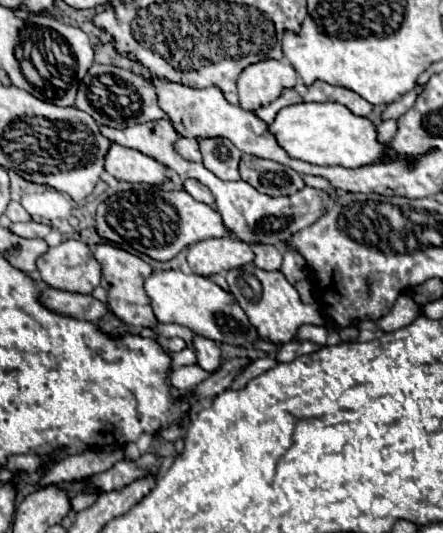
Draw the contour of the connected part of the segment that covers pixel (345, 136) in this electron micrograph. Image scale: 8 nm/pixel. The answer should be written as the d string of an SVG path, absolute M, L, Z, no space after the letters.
M296 103L284 107L268 125L268 131L290 157L314 165L362 167L380 161L386 151L386 145L376 141L374 125L364 117L352 115L340 103Z

